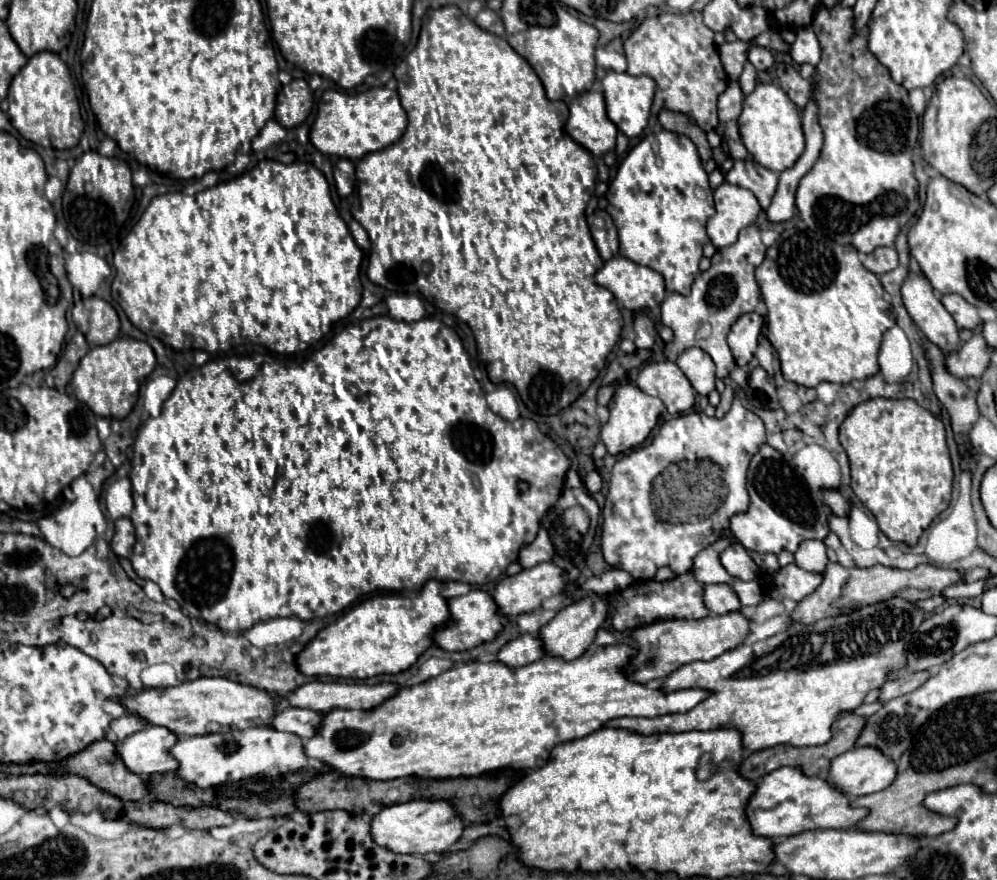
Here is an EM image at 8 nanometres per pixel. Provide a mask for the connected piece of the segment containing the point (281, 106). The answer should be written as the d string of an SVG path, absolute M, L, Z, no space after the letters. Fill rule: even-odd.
M304 79L284 85L277 97L275 119L285 128L300 125L312 109L312 91Z

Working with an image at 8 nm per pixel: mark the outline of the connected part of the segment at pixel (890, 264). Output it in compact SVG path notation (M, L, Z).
M878 247L864 257L864 267L876 275L888 273L898 267L898 253L894 247Z

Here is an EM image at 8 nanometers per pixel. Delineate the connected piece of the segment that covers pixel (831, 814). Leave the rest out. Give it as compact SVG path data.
M780 767L758 783L746 807L746 815L756 835L774 839L808 829L852 829L868 815L868 809L852 807L848 795L822 777L808 777L804 771L796 771L796 767Z

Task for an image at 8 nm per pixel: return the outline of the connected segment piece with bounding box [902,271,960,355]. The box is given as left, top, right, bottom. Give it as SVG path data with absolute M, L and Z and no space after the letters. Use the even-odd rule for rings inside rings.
M910 271L906 283L902 285L902 299L914 323L936 347L940 347L946 355L958 351L960 335L956 321L934 295L934 289L924 275Z

